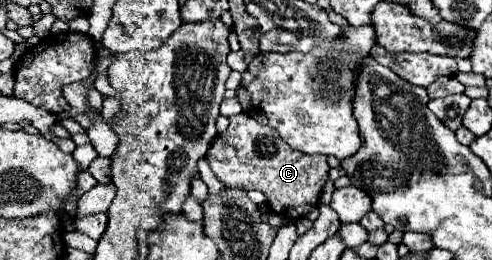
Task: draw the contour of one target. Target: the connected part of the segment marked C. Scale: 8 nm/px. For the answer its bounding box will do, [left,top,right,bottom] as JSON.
[207,113,327,221]

